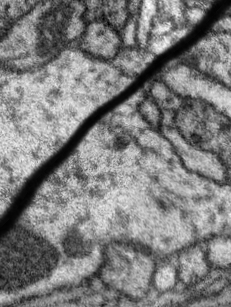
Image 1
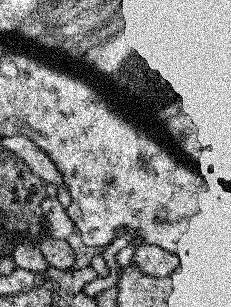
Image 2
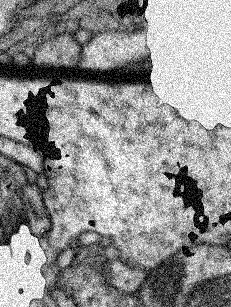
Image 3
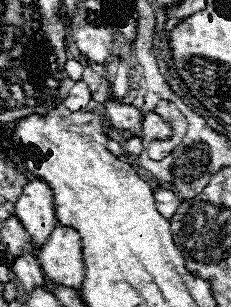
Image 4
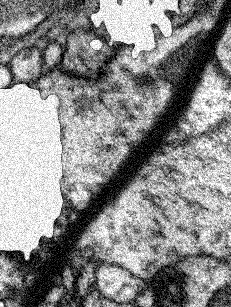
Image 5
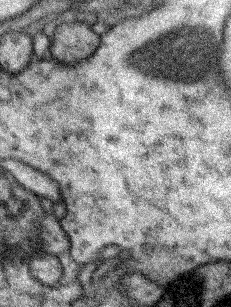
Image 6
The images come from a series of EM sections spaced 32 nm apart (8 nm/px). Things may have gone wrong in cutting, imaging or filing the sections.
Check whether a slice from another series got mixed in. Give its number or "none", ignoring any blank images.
4

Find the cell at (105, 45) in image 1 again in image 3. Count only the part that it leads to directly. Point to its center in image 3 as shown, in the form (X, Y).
(127, 279)

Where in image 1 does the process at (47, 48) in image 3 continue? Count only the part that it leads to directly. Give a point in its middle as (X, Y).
(129, 269)

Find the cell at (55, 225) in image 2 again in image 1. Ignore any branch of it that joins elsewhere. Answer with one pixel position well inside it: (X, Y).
(164, 99)

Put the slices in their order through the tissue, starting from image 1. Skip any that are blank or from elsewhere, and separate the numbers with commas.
1, 5, 2, 6, 3

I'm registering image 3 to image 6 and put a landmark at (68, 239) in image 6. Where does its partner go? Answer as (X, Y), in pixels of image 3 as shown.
(48, 218)

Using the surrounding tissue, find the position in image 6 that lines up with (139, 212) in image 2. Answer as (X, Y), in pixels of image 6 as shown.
(129, 234)

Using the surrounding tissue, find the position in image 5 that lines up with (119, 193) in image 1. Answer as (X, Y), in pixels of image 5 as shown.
(93, 128)

